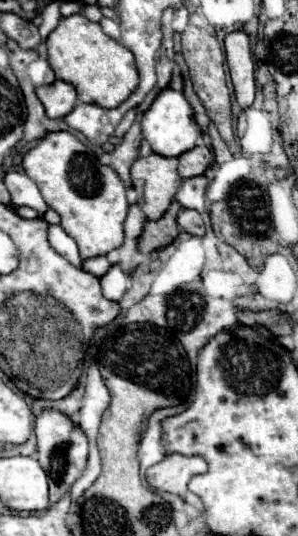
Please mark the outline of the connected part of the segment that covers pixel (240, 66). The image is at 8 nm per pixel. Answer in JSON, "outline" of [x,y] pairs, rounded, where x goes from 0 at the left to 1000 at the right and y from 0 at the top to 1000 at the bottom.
{"outline":[[[819,58],[765,62],[752,84],[792,188],[805,200],[839,200],[852,192],[859,159],[852,159],[852,118],[832,65]]]}

